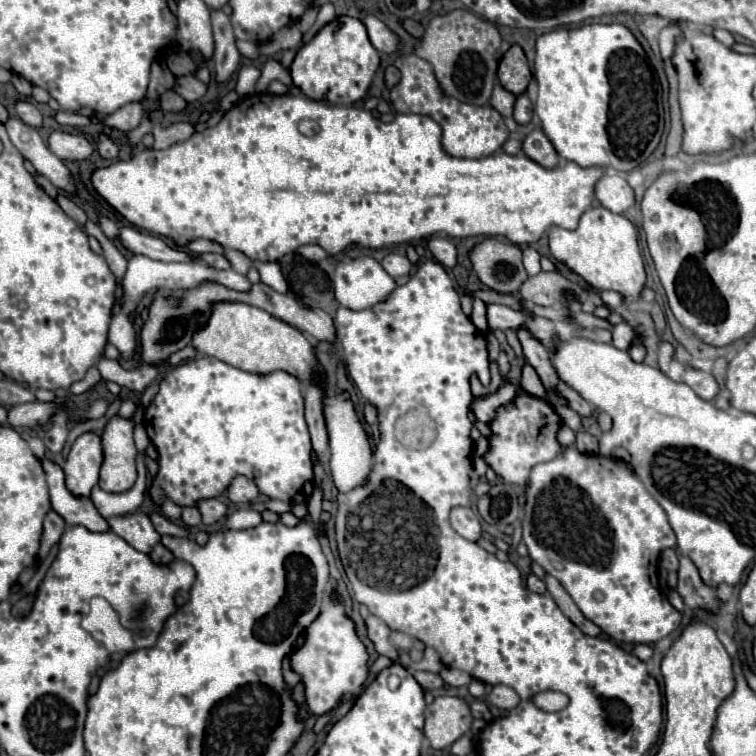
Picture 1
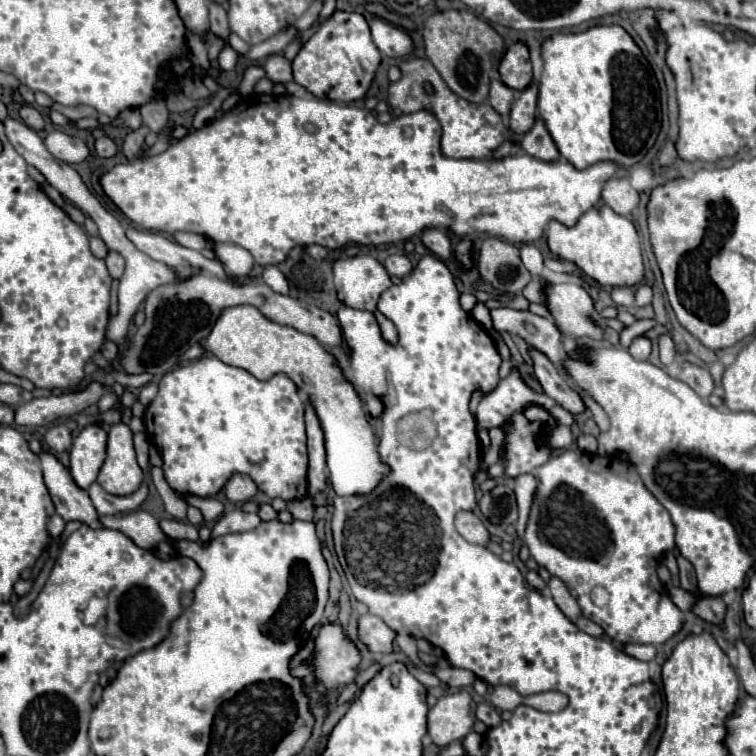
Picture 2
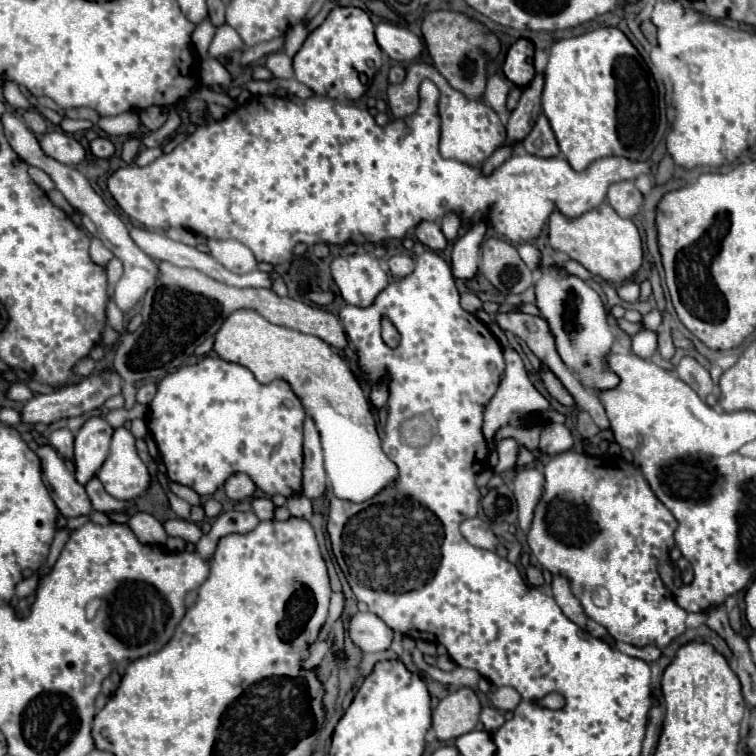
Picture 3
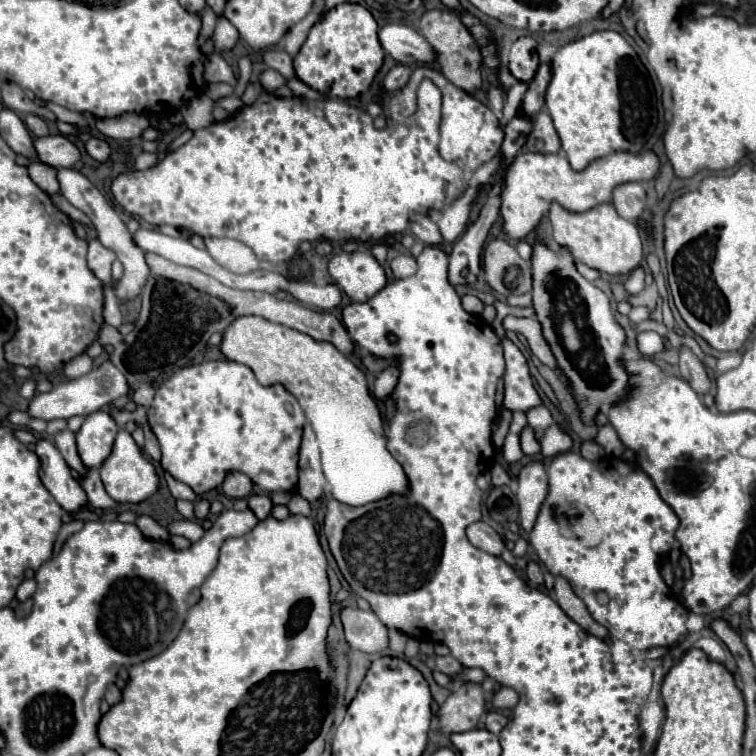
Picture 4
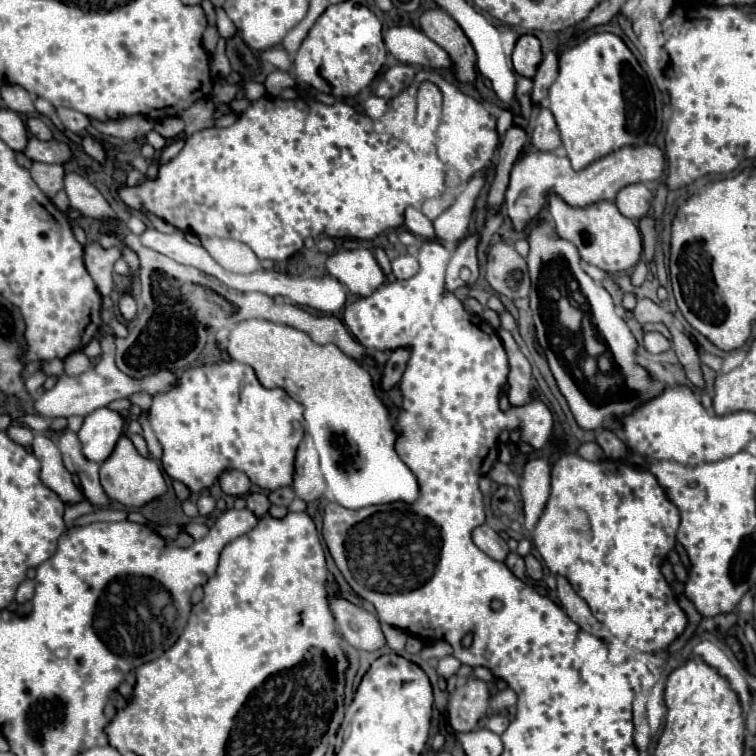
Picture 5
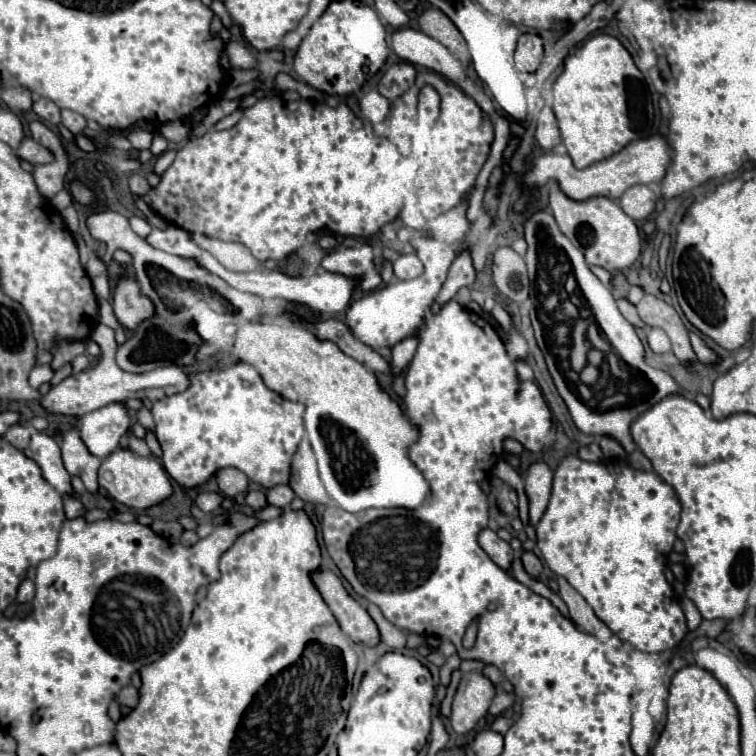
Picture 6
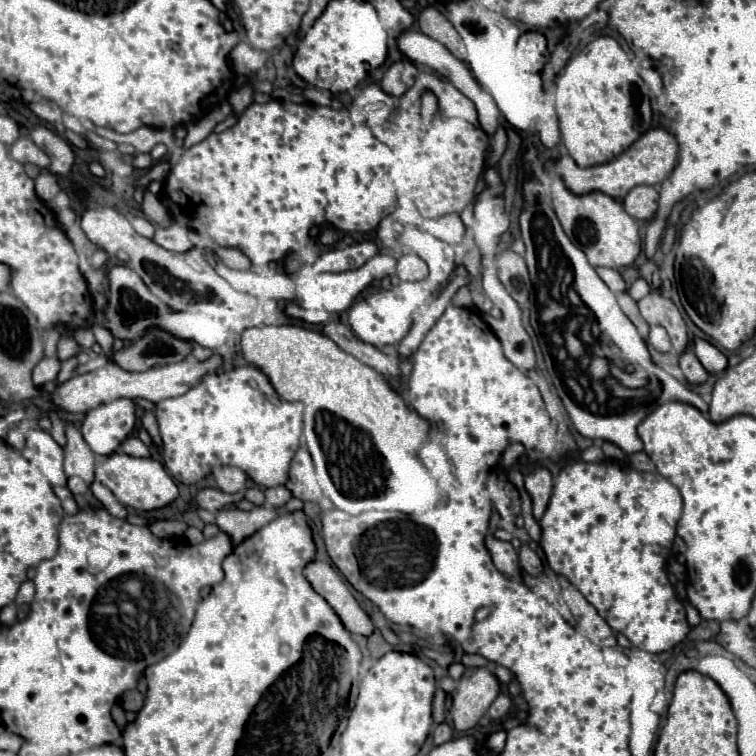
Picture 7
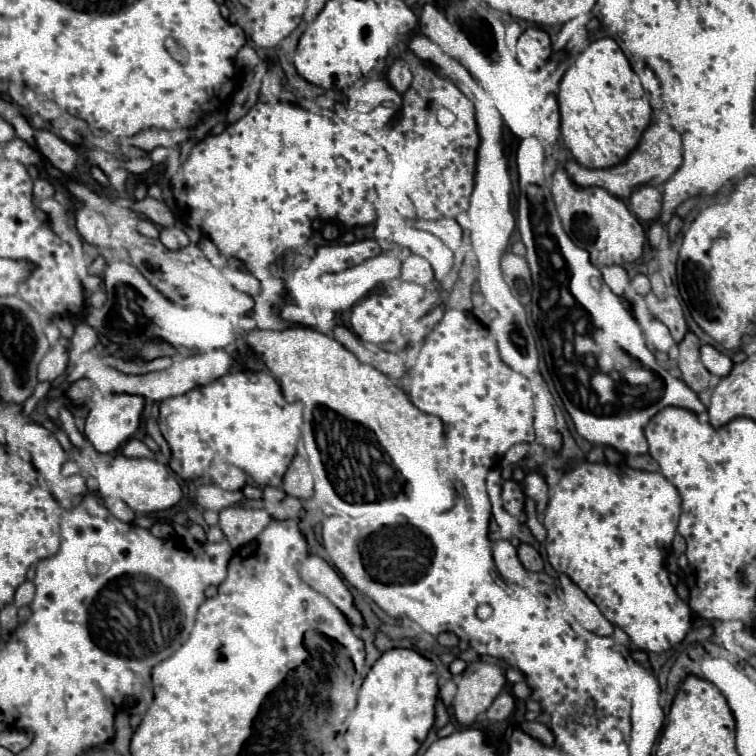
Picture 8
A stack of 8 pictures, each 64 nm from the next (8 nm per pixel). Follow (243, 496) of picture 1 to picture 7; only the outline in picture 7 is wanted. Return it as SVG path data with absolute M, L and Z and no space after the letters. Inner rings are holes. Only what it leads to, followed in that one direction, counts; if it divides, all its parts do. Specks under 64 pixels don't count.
M232 466L214 468L212 476L214 476L218 488L222 492L228 492L228 494L242 492L246 488L246 482L248 482L248 476L240 468L232 468Z

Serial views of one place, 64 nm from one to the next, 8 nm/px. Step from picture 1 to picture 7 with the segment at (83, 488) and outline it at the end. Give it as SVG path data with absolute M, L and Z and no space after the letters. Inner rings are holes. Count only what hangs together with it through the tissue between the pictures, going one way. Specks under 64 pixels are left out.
M120 398L90 410L82 422L82 438L94 454L110 456L120 442L134 430L136 406Z

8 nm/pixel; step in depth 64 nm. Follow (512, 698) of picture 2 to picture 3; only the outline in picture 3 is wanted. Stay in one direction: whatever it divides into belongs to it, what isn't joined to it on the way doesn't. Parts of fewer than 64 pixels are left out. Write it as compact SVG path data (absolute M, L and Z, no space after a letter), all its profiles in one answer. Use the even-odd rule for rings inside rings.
M502 686L498 688L492 696L490 696L490 702L494 708L498 710L514 710L518 704L520 704L520 694L514 690L514 688L508 688L508 686Z

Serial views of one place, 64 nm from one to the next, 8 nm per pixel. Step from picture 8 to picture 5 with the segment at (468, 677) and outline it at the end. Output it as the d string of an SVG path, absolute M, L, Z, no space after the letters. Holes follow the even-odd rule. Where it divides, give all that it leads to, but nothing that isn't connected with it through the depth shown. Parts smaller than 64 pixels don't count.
M468 678L464 686L458 686L446 704L448 724L454 732L470 732L488 708L488 686L482 680Z

